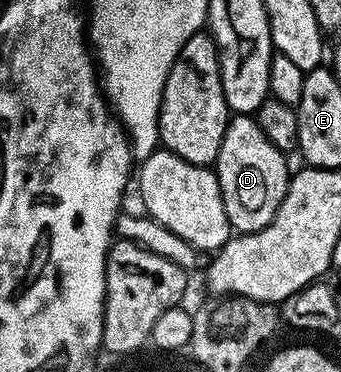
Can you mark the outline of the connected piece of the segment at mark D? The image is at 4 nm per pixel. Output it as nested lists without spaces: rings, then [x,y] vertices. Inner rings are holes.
[[[236,115],[229,120],[214,172],[220,180],[228,224],[237,234],[258,231],[274,219],[290,180],[290,168],[284,159],[285,154],[263,133],[255,116]]]

